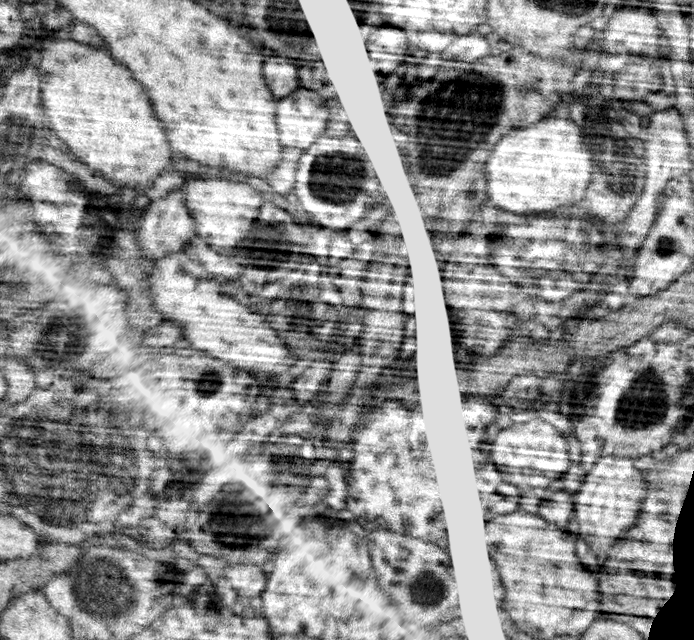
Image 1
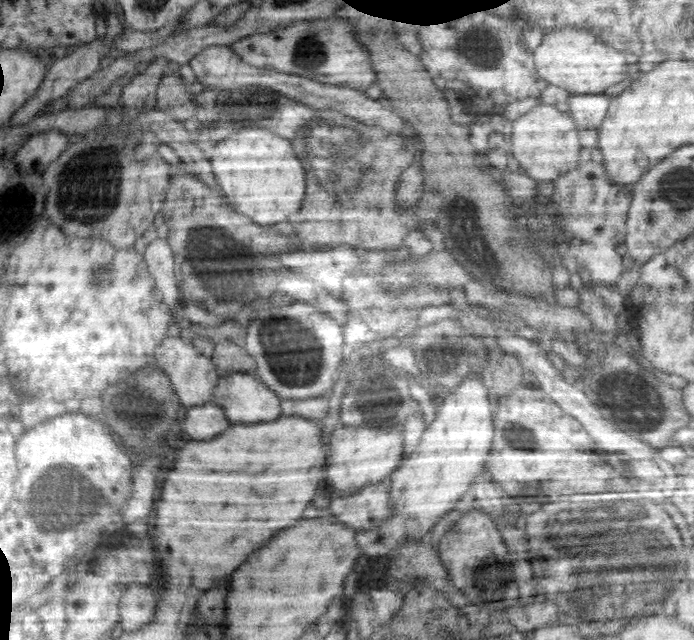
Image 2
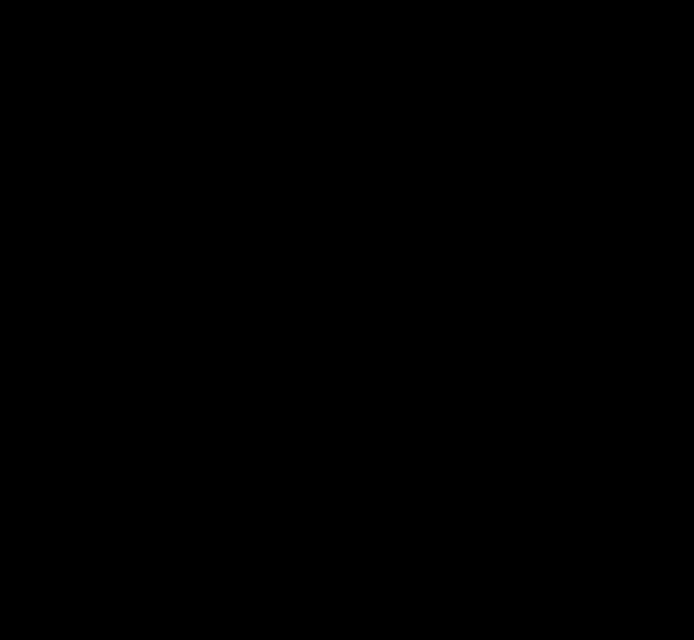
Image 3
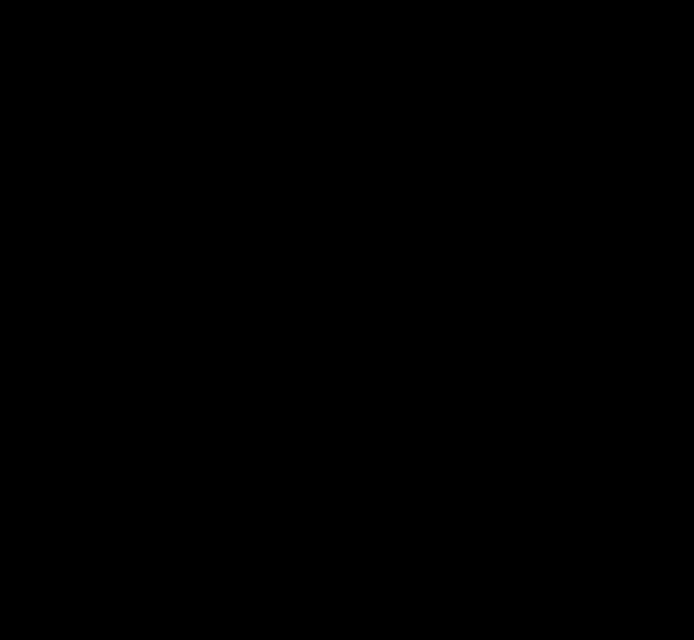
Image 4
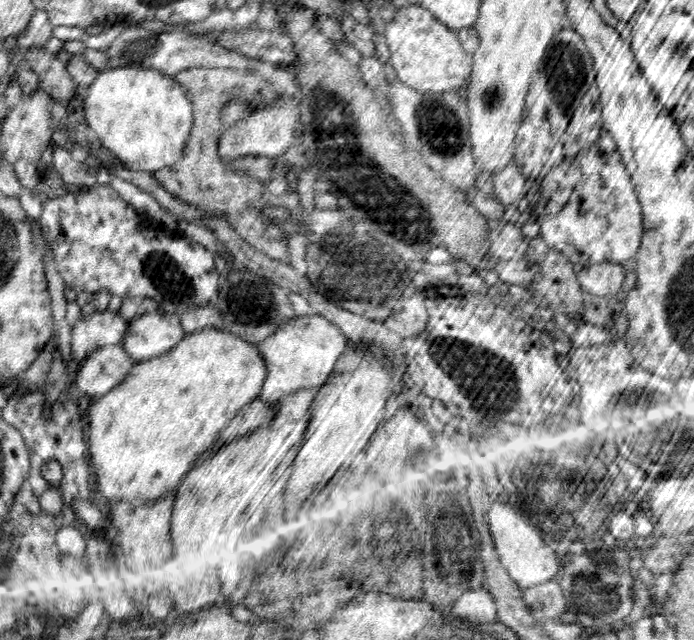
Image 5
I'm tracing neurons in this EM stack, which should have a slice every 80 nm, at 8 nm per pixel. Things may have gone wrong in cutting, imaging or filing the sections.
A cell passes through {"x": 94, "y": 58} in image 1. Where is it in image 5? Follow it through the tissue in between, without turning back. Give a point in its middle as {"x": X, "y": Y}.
{"x": 219, "y": 500}

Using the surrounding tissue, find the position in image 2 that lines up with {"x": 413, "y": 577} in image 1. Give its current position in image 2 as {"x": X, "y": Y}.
{"x": 672, "y": 204}

